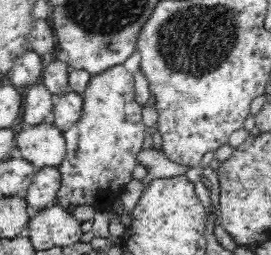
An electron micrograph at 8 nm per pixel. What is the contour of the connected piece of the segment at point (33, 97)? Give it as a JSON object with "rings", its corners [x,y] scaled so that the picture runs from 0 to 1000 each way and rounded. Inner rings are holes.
{"rings":[[[155,325],[103,333],[89,365],[85,494],[148,490],[181,478],[196,435],[188,357]]]}

